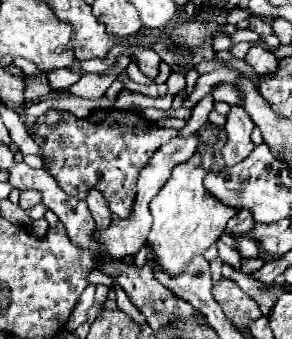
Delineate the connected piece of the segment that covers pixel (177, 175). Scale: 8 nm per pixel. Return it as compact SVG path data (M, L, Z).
M194 152L194 156L188 162L178 164L172 170L170 180L162 186L158 196L154 196L154 200L150 202L154 224L148 232L148 242L152 244L152 250L160 266L172 276L182 272L194 256L208 250L226 230L226 222L240 212L240 208L230 208L222 204L220 200L216 200L214 196L210 196L210 192L206 192L202 182L204 182L204 176L210 172L218 174L222 172L222 166L214 160L210 168L204 168L200 152Z

